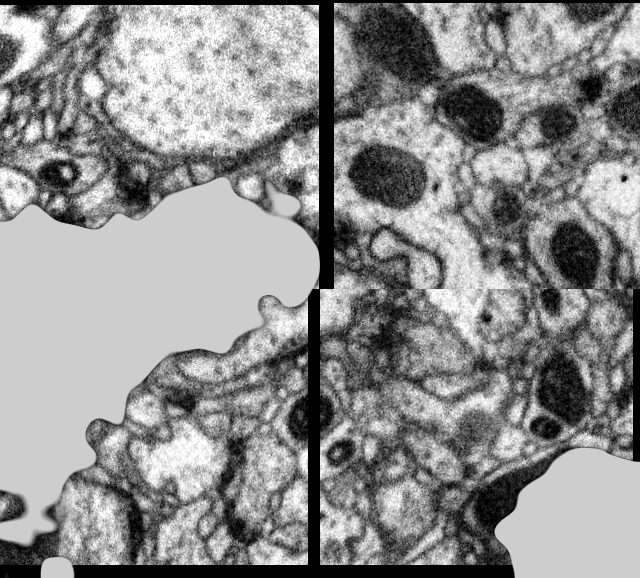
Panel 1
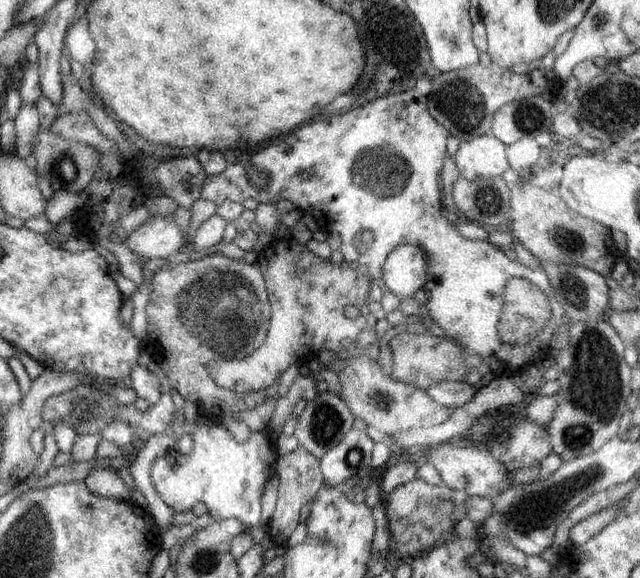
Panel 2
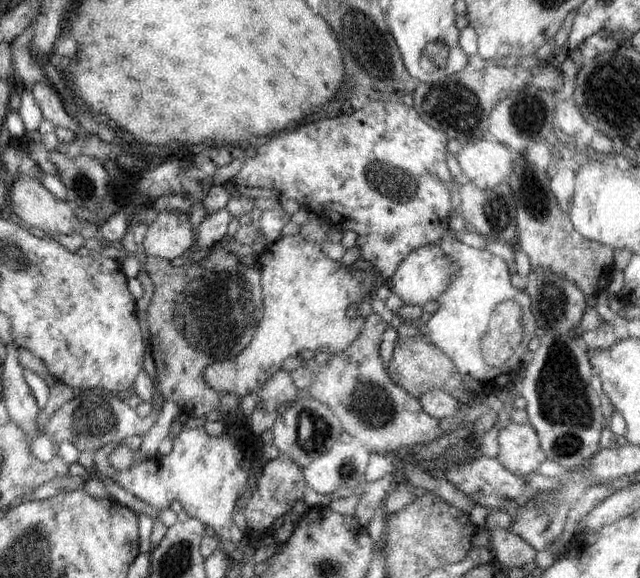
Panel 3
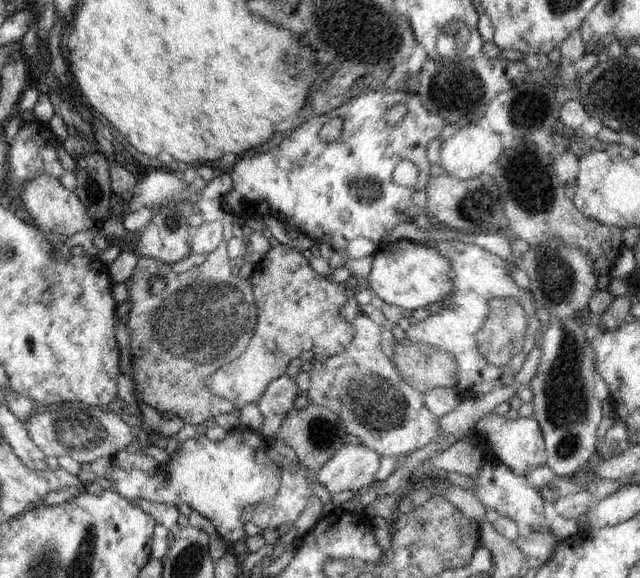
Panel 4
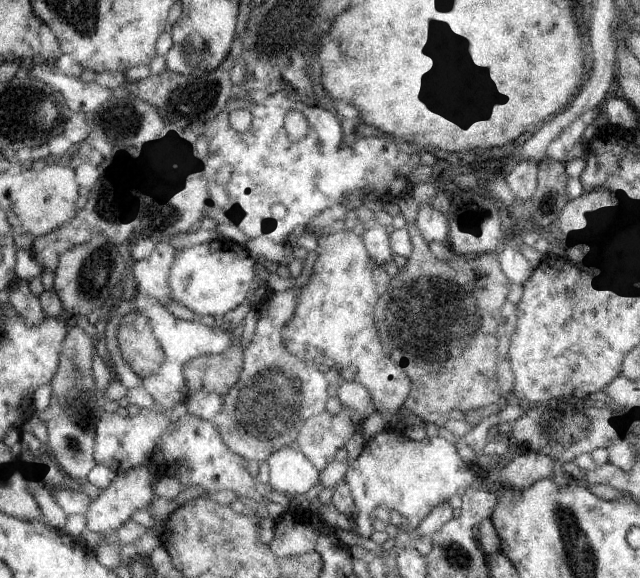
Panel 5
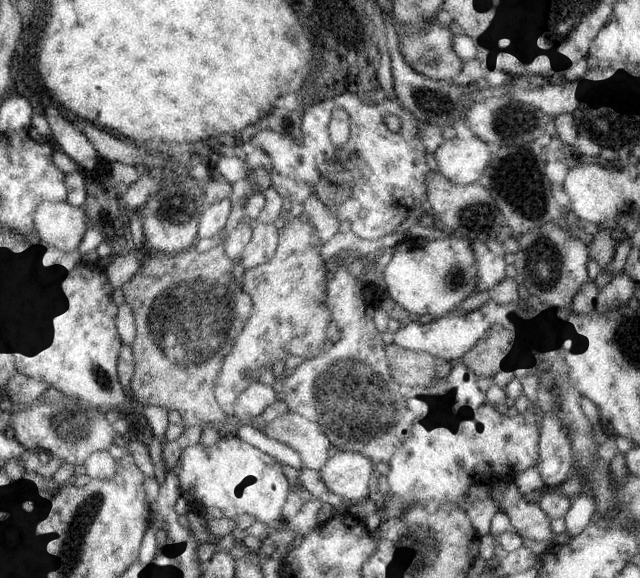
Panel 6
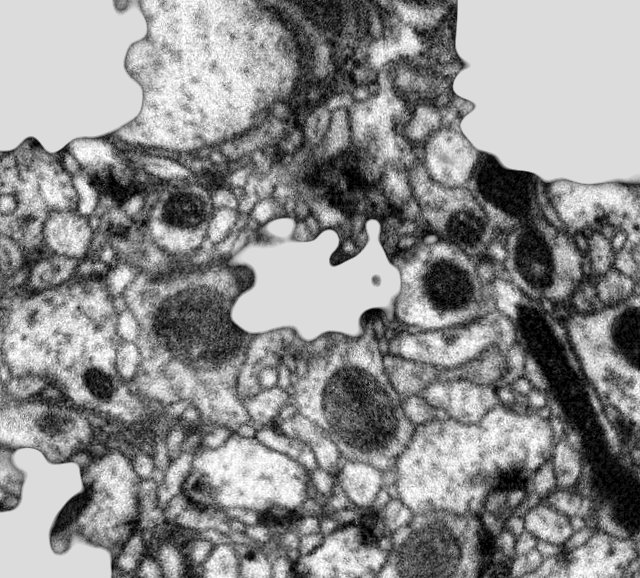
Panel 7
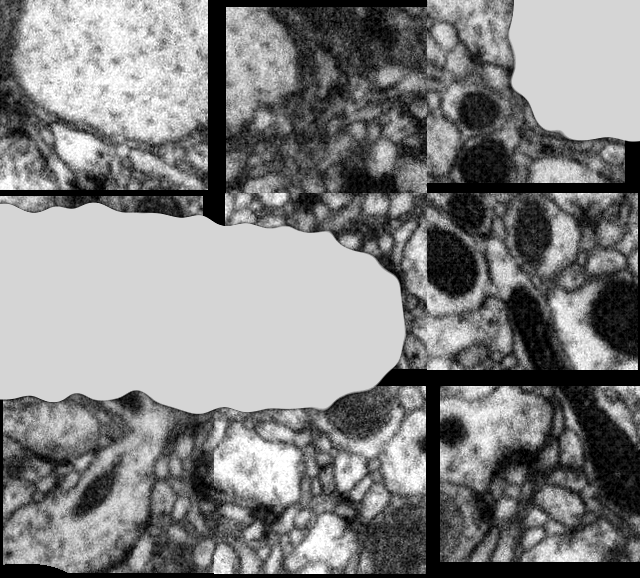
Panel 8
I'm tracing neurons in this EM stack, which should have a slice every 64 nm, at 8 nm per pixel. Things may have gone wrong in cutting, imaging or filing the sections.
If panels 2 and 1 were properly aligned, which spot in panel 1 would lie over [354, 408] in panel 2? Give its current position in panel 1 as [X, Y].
[349, 398]

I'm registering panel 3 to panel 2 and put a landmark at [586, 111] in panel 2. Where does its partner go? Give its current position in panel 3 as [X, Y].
[595, 96]

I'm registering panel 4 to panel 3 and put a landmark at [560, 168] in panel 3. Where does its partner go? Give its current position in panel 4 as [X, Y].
[565, 155]

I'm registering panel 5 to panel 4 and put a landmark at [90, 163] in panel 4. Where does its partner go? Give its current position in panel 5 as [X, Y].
[556, 166]

